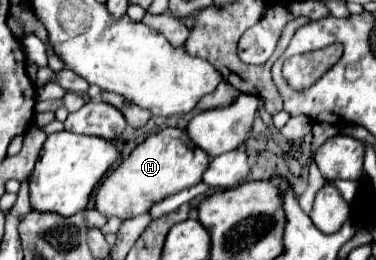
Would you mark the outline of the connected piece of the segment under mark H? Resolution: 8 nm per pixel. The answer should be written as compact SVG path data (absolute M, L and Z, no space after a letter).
M165 128L149 136L119 166L109 170L95 194L95 208L109 218L119 216L125 220L139 216L159 200L165 200L175 192L199 184L209 162L211 156L207 156L207 152L203 152L201 148L195 148L185 130Z

